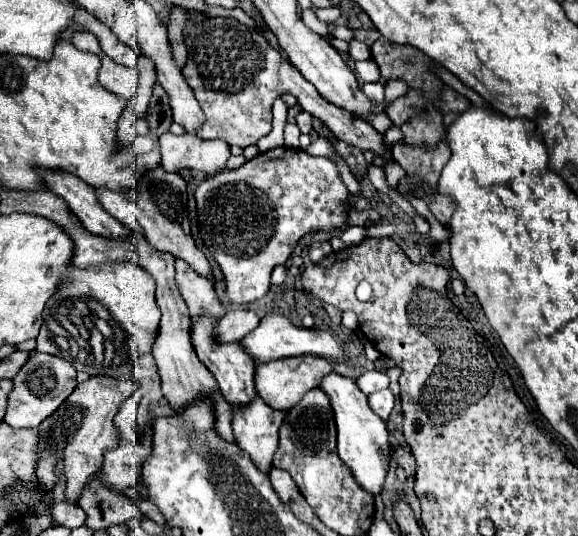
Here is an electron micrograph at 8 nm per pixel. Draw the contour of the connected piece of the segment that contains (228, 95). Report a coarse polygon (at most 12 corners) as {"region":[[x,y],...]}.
{"region":[[187,27],[197,137],[255,145],[297,97],[337,139],[393,161],[381,133],[327,103],[251,27]]}

